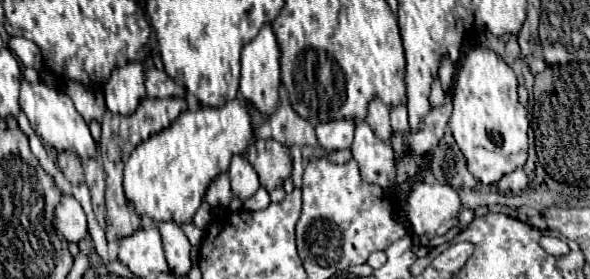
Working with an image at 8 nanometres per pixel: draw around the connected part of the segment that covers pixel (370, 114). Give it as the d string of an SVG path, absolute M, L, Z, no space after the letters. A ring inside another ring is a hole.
M377 96L369 102L367 108L367 118L365 122L373 128L373 132L377 134L377 138L387 140L391 136L391 124L389 124L389 108L387 104L383 104Z

